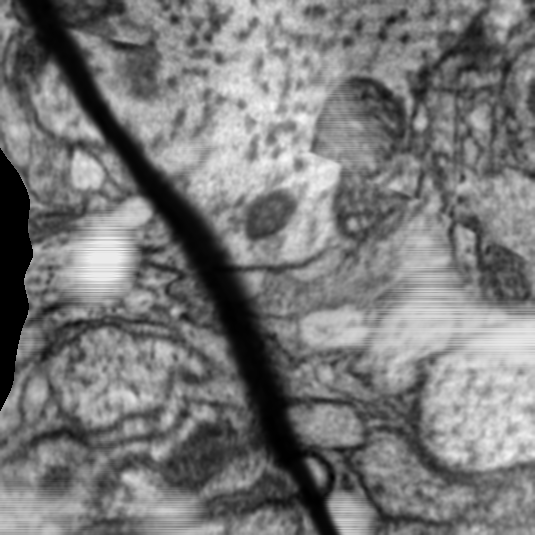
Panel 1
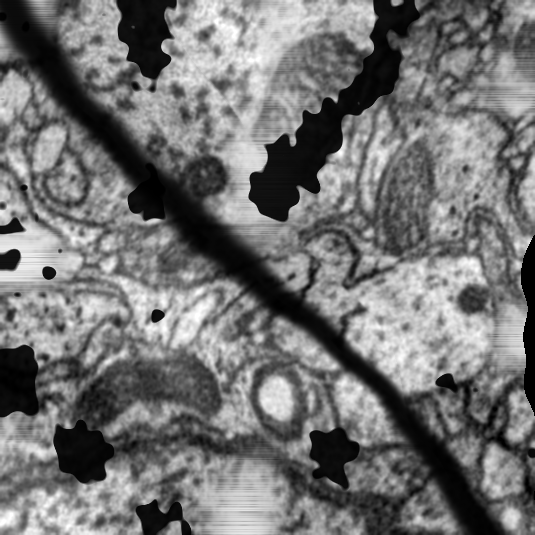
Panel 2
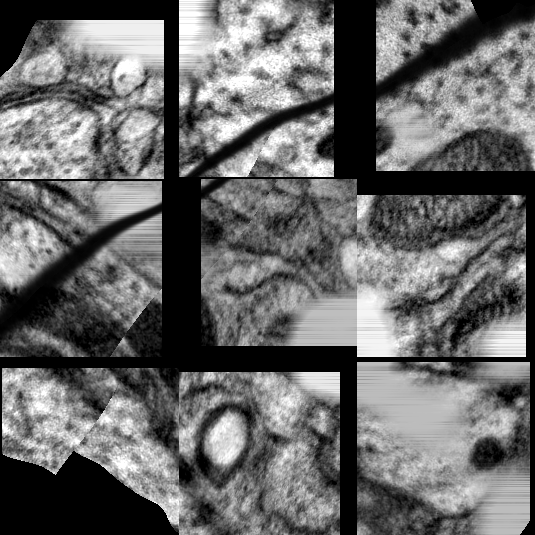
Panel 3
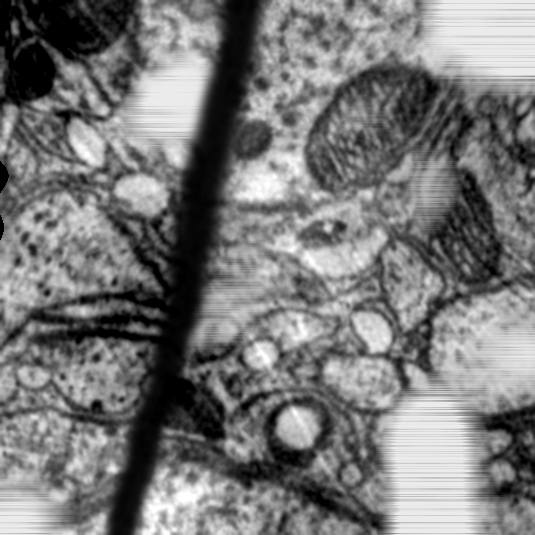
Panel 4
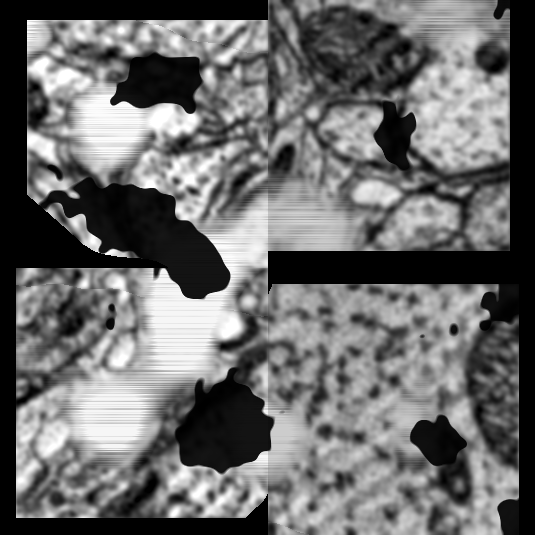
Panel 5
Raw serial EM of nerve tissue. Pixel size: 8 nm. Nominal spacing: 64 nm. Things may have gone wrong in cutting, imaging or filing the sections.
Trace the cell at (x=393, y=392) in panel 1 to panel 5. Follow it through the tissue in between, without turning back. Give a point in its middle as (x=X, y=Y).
(x=354, y=129)

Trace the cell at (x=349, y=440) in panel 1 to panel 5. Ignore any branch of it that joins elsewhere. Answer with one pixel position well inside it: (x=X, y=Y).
(x=426, y=220)

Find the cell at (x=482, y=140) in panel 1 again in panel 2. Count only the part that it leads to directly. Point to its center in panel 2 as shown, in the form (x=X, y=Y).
(x=461, y=59)

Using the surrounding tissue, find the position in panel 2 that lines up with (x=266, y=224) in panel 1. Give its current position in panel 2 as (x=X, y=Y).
(x=207, y=184)

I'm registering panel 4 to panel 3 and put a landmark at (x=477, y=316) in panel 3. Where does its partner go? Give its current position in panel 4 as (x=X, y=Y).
(x=449, y=226)

